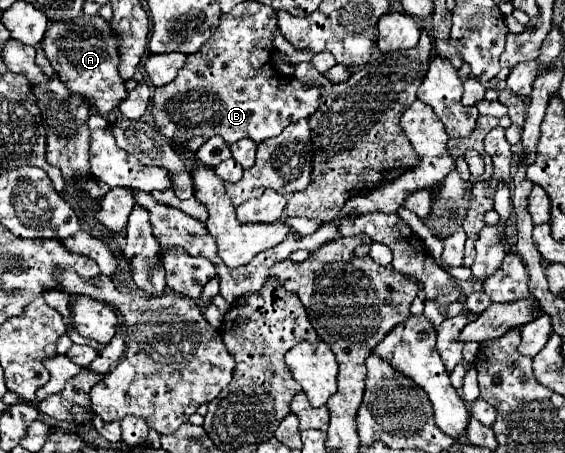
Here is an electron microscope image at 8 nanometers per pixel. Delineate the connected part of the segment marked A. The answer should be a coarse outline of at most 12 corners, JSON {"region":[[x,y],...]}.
{"region":[[101,16],[53,22],[43,50],[99,114],[127,96]]}

